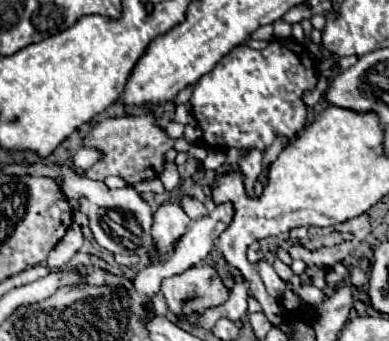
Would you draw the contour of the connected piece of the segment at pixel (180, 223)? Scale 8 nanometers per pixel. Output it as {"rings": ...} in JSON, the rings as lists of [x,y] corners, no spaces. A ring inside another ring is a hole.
{"rings":[[[164,204],[154,214],[152,224],[152,236],[156,240],[158,256],[162,256],[172,244],[186,232],[190,224],[190,218],[184,214],[184,210],[178,204]]]}

